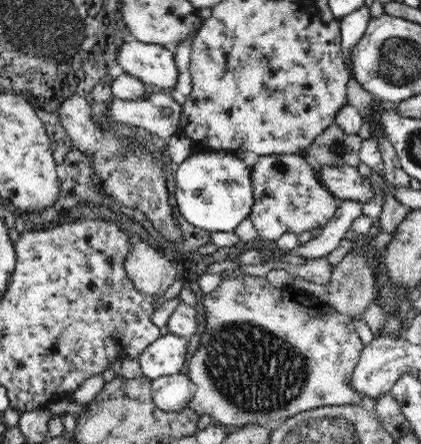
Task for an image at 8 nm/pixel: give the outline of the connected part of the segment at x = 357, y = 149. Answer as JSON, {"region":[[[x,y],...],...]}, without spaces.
{"region":[[[333,123],[313,141],[307,155],[315,167],[357,167],[361,165],[361,147],[363,139],[357,133],[347,135]]]}

